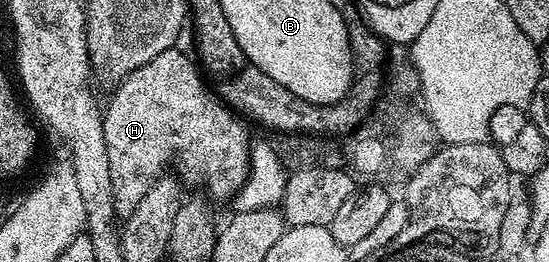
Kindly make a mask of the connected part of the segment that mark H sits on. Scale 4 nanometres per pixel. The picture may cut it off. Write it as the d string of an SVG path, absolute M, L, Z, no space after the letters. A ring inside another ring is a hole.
M175 47L160 51L156 59L148 59L144 67L136 67L128 76L113 86L114 94L104 105L102 126L104 147L108 147L108 167L112 171L114 208L119 214L128 215L152 187L157 177L163 176L174 157L177 176L187 186L203 185L215 202L229 202L244 187L250 174L250 146L252 136L245 129L243 118L225 104L217 92L209 93L202 82L203 74L195 58Z

